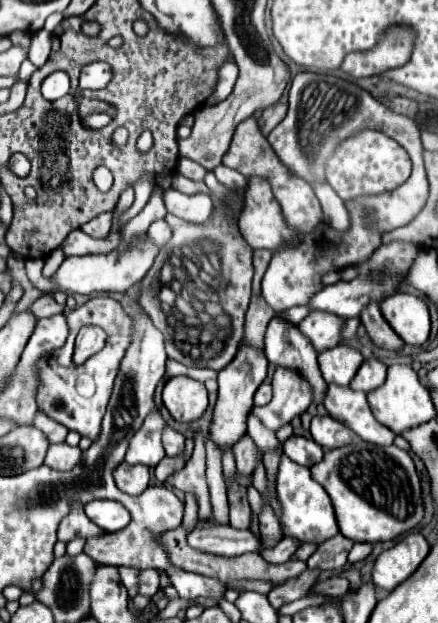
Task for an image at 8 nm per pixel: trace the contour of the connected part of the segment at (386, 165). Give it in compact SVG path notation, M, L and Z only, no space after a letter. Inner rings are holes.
M362 130L360 134L346 138L336 148L334 156L328 160L326 166L328 184L336 190L336 194L342 200L394 190L400 184L404 184L408 176L410 176L410 158L406 150L398 142L376 130Z

